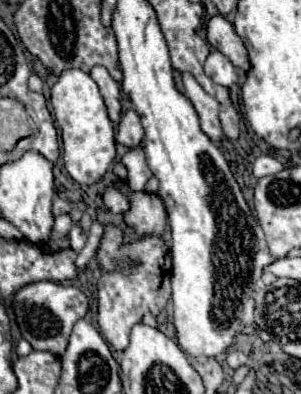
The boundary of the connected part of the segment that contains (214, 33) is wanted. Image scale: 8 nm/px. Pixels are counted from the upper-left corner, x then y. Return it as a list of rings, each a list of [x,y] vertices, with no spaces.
[[[213,16],[207,24],[207,40],[213,48],[217,48],[221,54],[225,54],[231,64],[243,72],[251,68],[245,42],[237,32],[233,30],[233,24],[229,24],[223,16]]]

